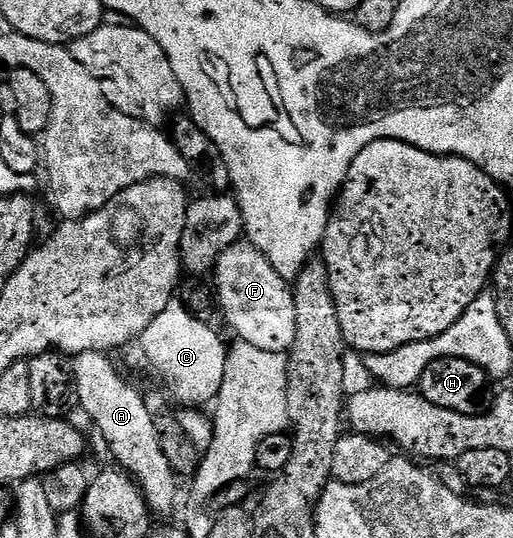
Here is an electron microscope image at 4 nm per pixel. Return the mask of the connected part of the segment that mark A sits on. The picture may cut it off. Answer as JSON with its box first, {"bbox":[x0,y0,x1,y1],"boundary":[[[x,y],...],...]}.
{"bbox":[72,350,179,515],"boundary":[[[96,350],[95,352],[83,352],[72,359],[73,375],[77,381],[79,392],[79,406],[91,421],[97,422],[97,430],[105,437],[109,450],[118,467],[132,474],[137,485],[140,486],[145,502],[154,515],[169,514],[177,506],[177,483],[179,477],[167,462],[160,443],[160,434],[156,431],[155,420],[147,412],[145,395],[141,390],[137,391],[127,379],[121,375],[121,370],[112,362],[108,353]]]}

